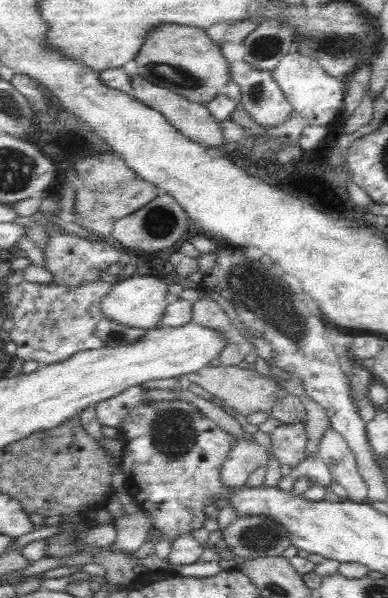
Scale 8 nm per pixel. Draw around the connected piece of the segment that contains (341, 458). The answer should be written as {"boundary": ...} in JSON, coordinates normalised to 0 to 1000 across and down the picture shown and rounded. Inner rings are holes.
{"boundary":[[[856,714],[838,722],[820,761],[848,783],[856,801],[894,823],[899,839],[936,843],[946,838],[948,816],[928,798],[915,763]]]}

